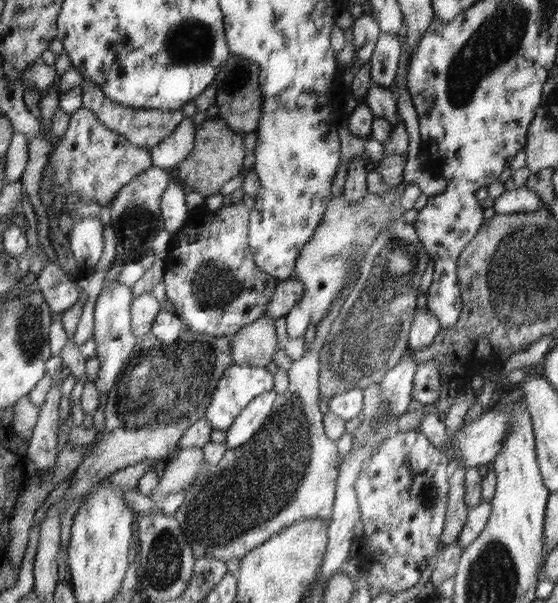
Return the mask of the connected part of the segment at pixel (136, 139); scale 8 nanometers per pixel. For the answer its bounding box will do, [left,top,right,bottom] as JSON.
[82,77,183,150]

